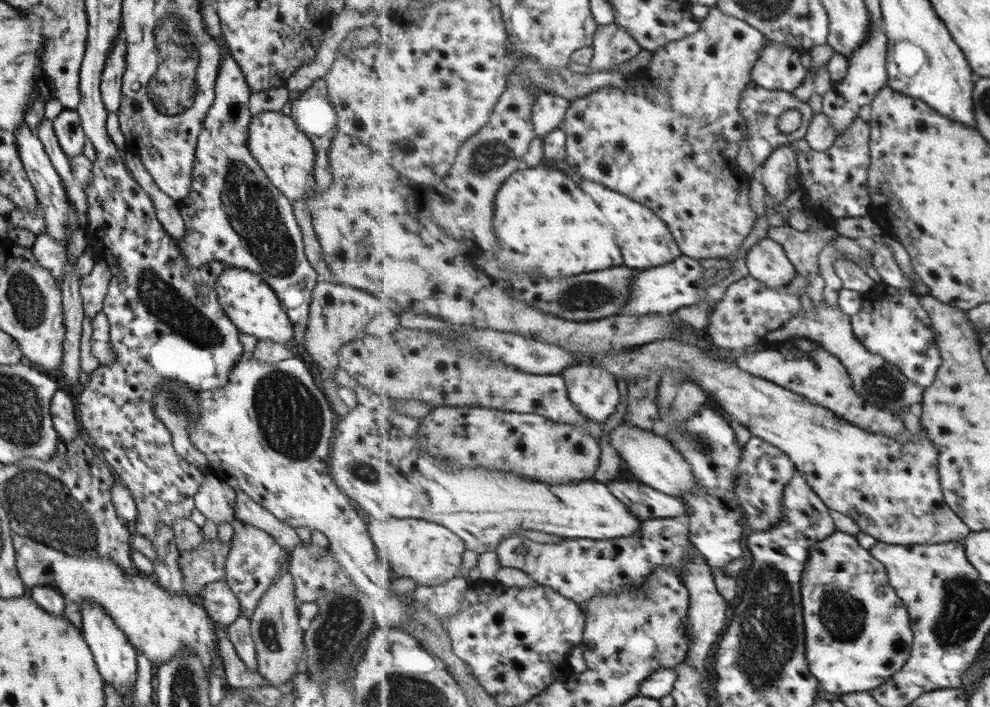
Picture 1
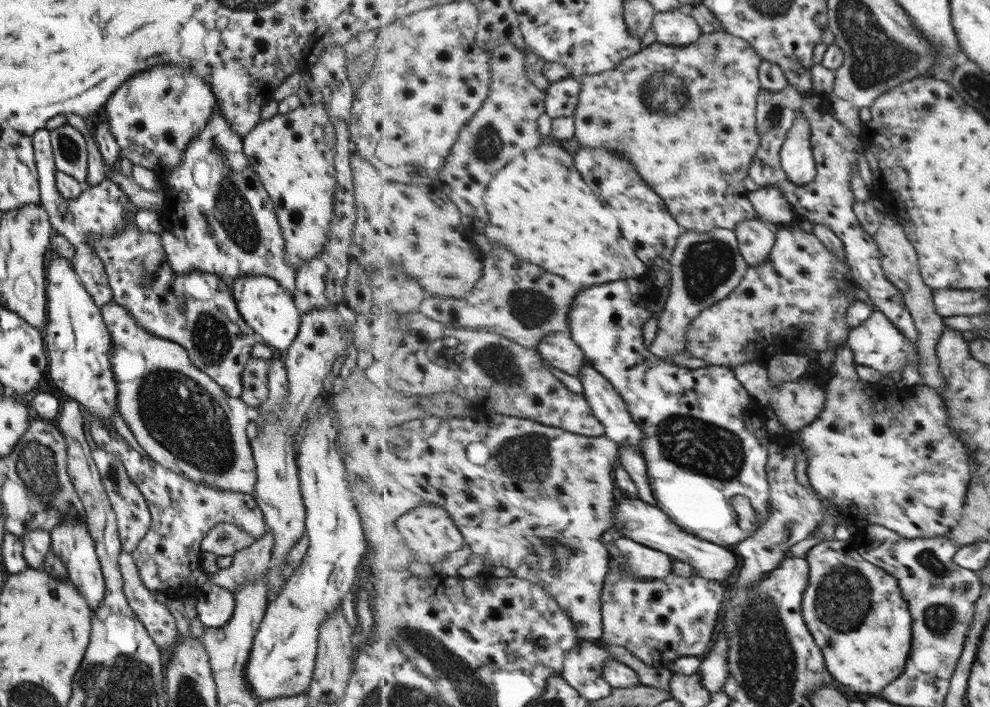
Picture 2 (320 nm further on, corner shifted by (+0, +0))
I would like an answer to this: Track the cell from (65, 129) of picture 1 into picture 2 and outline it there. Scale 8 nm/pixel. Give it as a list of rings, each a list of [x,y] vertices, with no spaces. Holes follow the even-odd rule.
[[[65,123],[63,126],[50,131],[50,146],[54,167],[59,172],[68,174],[81,186],[87,186],[87,165],[85,133],[75,130]]]

